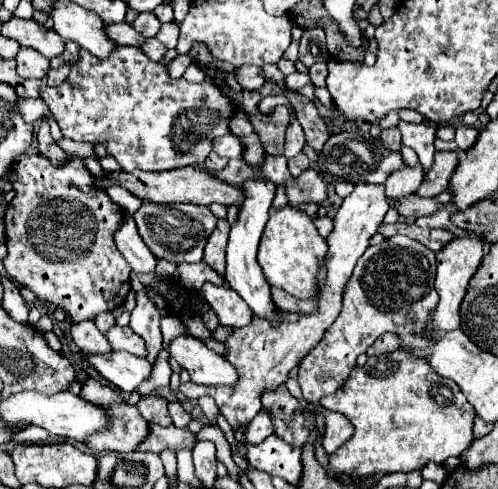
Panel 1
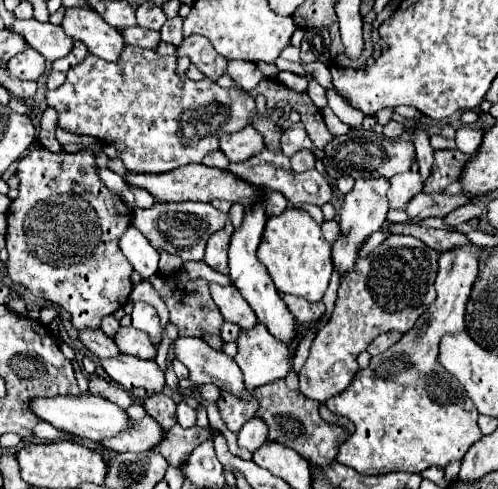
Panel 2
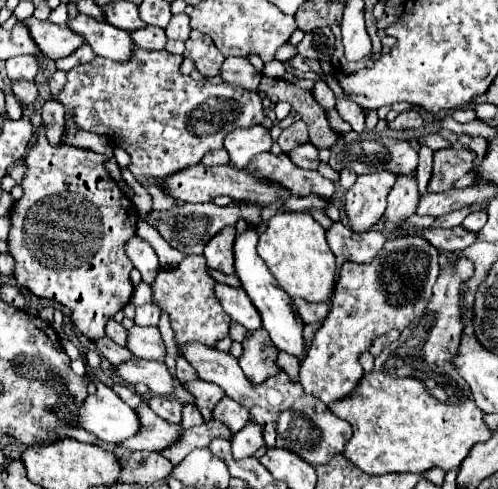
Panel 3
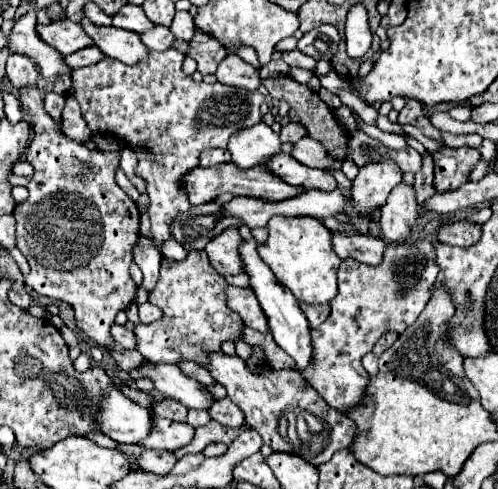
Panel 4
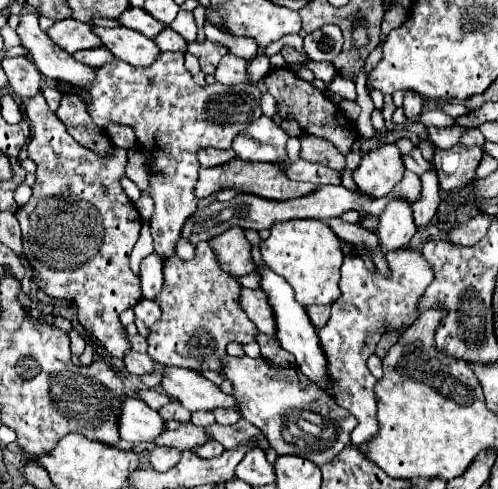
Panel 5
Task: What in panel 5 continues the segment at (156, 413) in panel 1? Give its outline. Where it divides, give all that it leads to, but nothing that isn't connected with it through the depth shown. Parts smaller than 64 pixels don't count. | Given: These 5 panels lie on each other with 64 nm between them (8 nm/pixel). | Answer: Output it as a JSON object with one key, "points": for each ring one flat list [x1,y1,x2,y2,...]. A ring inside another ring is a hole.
{"points":[[170,402,162,408,158,408,158,414,164,420,178,420,178,422,190,422,190,410,186,410,180,402]]}

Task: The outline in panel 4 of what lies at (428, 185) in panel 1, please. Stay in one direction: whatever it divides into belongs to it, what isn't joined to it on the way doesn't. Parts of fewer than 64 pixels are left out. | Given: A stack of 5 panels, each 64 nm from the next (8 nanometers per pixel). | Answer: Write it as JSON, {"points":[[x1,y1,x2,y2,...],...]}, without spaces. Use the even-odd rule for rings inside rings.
{"points":[[440,148,438,152,432,154,434,156,434,188,438,192,446,192,446,190,456,190,460,184,468,182,468,174,472,172,472,168,476,166,476,162,480,160,480,152,476,148],[442,158,448,158,448,162,440,164]]}

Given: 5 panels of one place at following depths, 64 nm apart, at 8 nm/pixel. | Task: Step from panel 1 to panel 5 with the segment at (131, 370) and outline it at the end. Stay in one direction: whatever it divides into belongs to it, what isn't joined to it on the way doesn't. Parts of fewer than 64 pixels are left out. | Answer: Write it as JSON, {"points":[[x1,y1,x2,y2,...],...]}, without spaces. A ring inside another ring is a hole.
{"points":[[166,366,160,386,170,398,178,400,190,412,196,410,212,412,212,408,218,408,220,404,236,408,236,402,232,400,230,394,222,394,218,386,214,386,210,380,188,368]]}

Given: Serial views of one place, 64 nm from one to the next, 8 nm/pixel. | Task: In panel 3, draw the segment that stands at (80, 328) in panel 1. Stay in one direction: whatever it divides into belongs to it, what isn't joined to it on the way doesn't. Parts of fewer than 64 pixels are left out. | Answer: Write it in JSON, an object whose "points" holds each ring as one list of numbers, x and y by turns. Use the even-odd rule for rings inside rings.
{"points":[[108,336,96,338,94,344,96,344,96,348,98,348,98,354,104,356,110,364,120,364,120,362,132,358,132,354,128,354,128,350,126,350,124,346,118,346,118,344,112,342]]}

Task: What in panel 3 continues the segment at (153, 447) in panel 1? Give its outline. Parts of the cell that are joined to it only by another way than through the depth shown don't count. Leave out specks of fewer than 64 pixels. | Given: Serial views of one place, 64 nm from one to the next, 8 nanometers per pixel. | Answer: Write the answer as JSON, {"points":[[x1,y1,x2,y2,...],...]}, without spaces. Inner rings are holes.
{"points":[[210,420,208,424,200,424,200,426,188,428,188,430,180,430,180,438,176,440,176,444,172,444,172,448,164,448,162,456,166,456,172,462,172,466,178,466,192,450,208,446,216,436,230,438,232,434,218,420]]}

